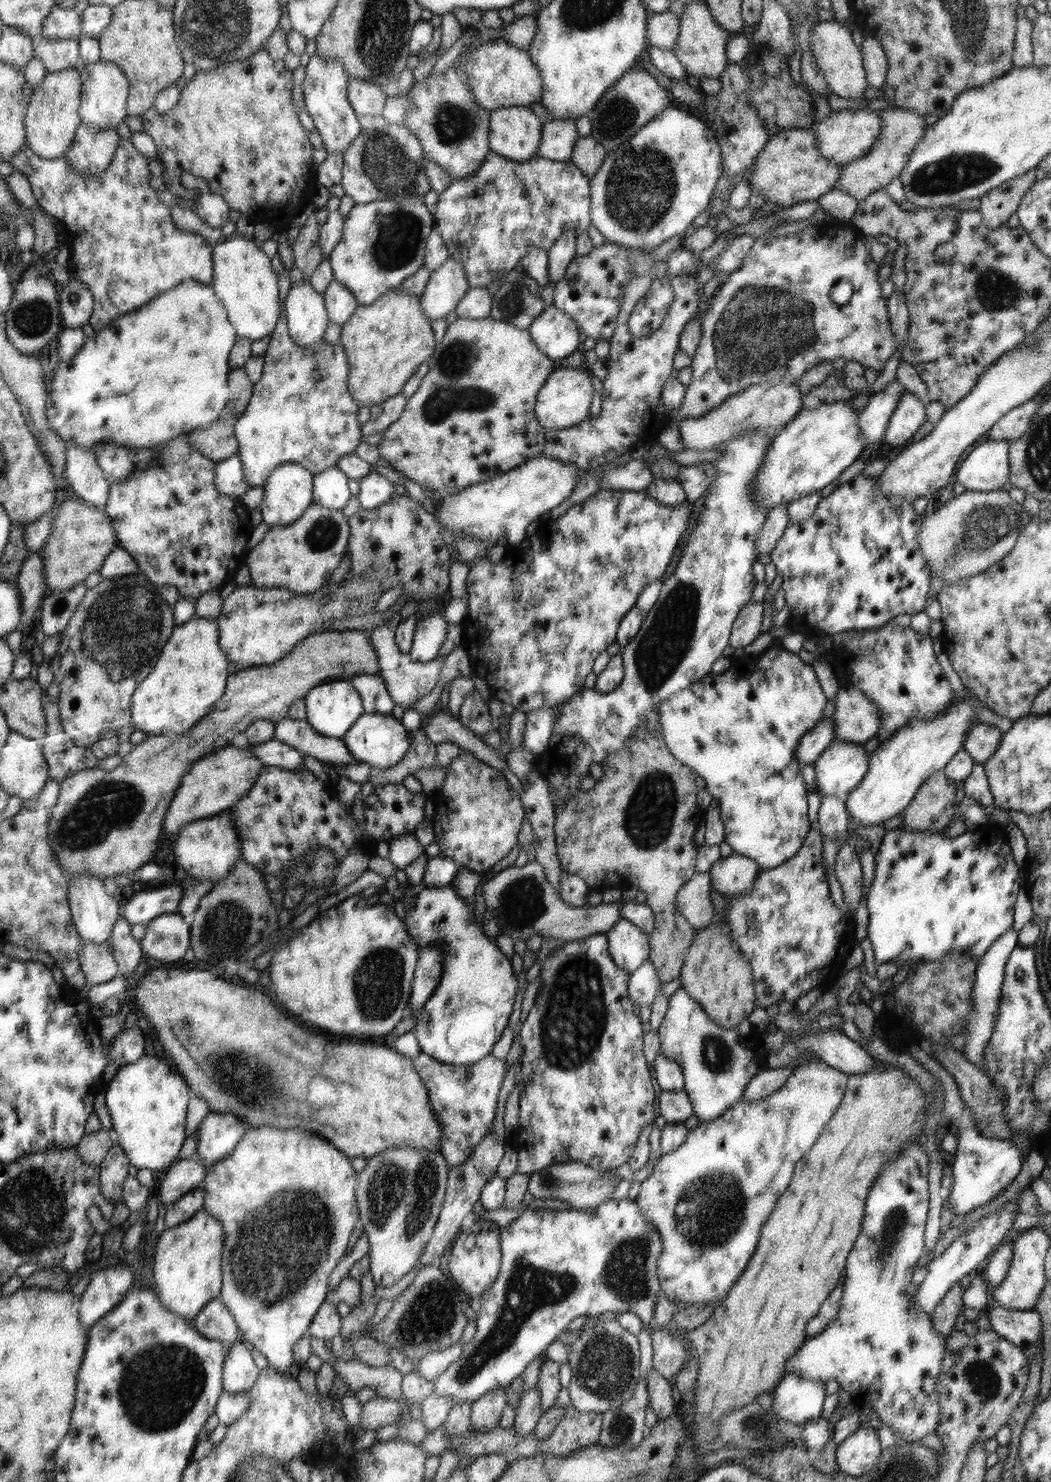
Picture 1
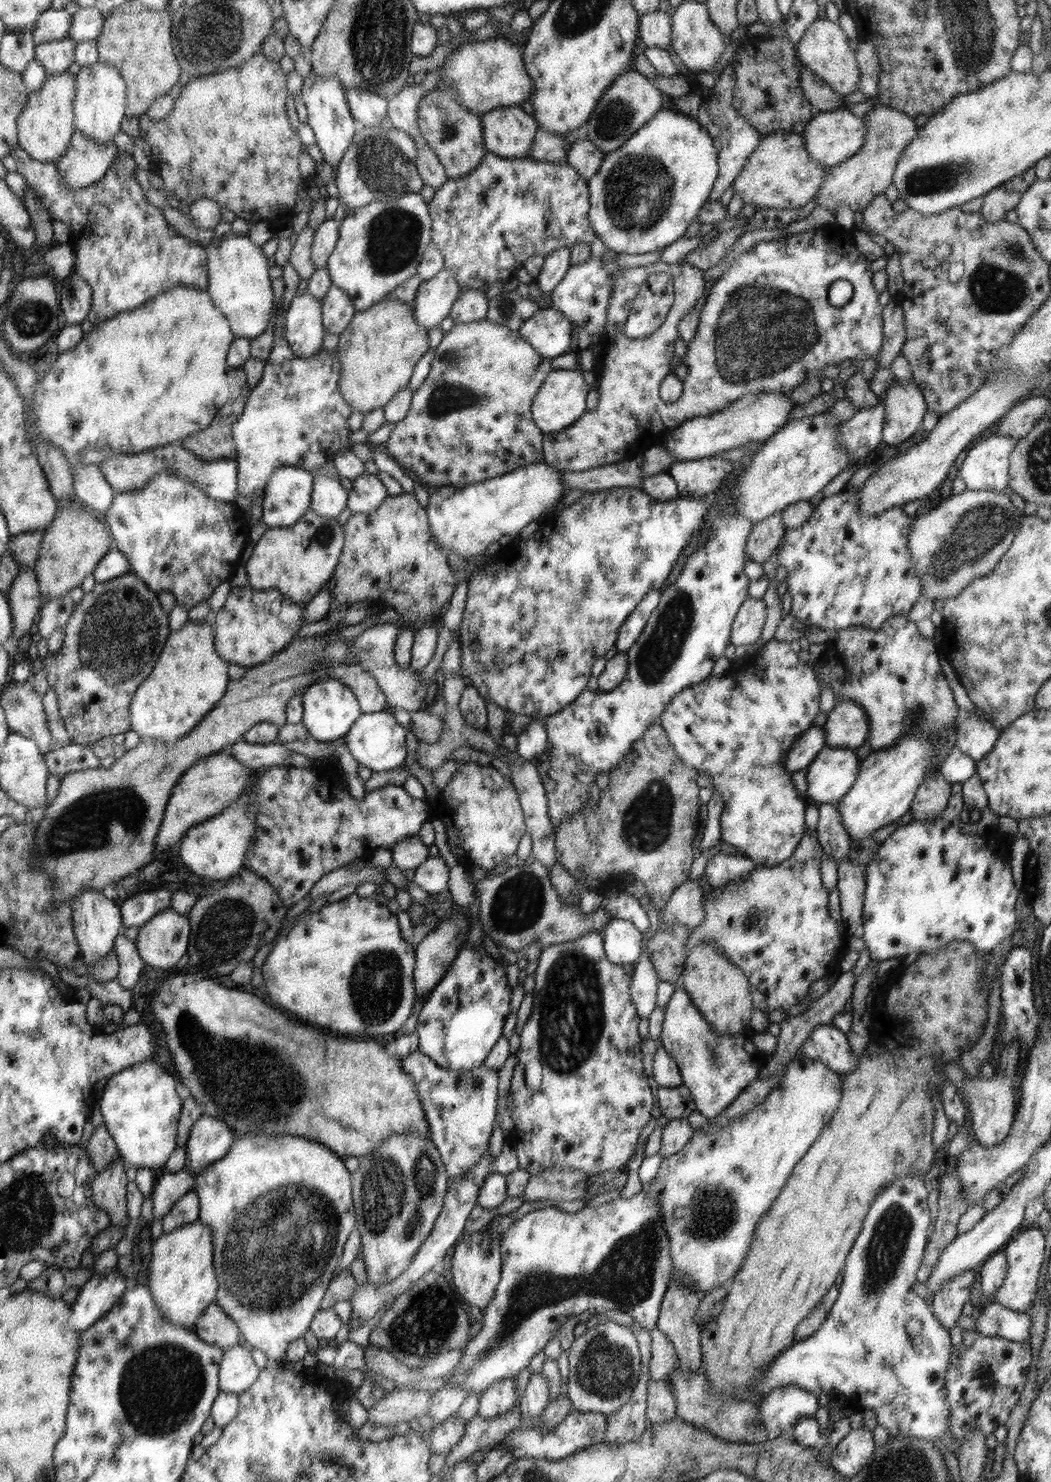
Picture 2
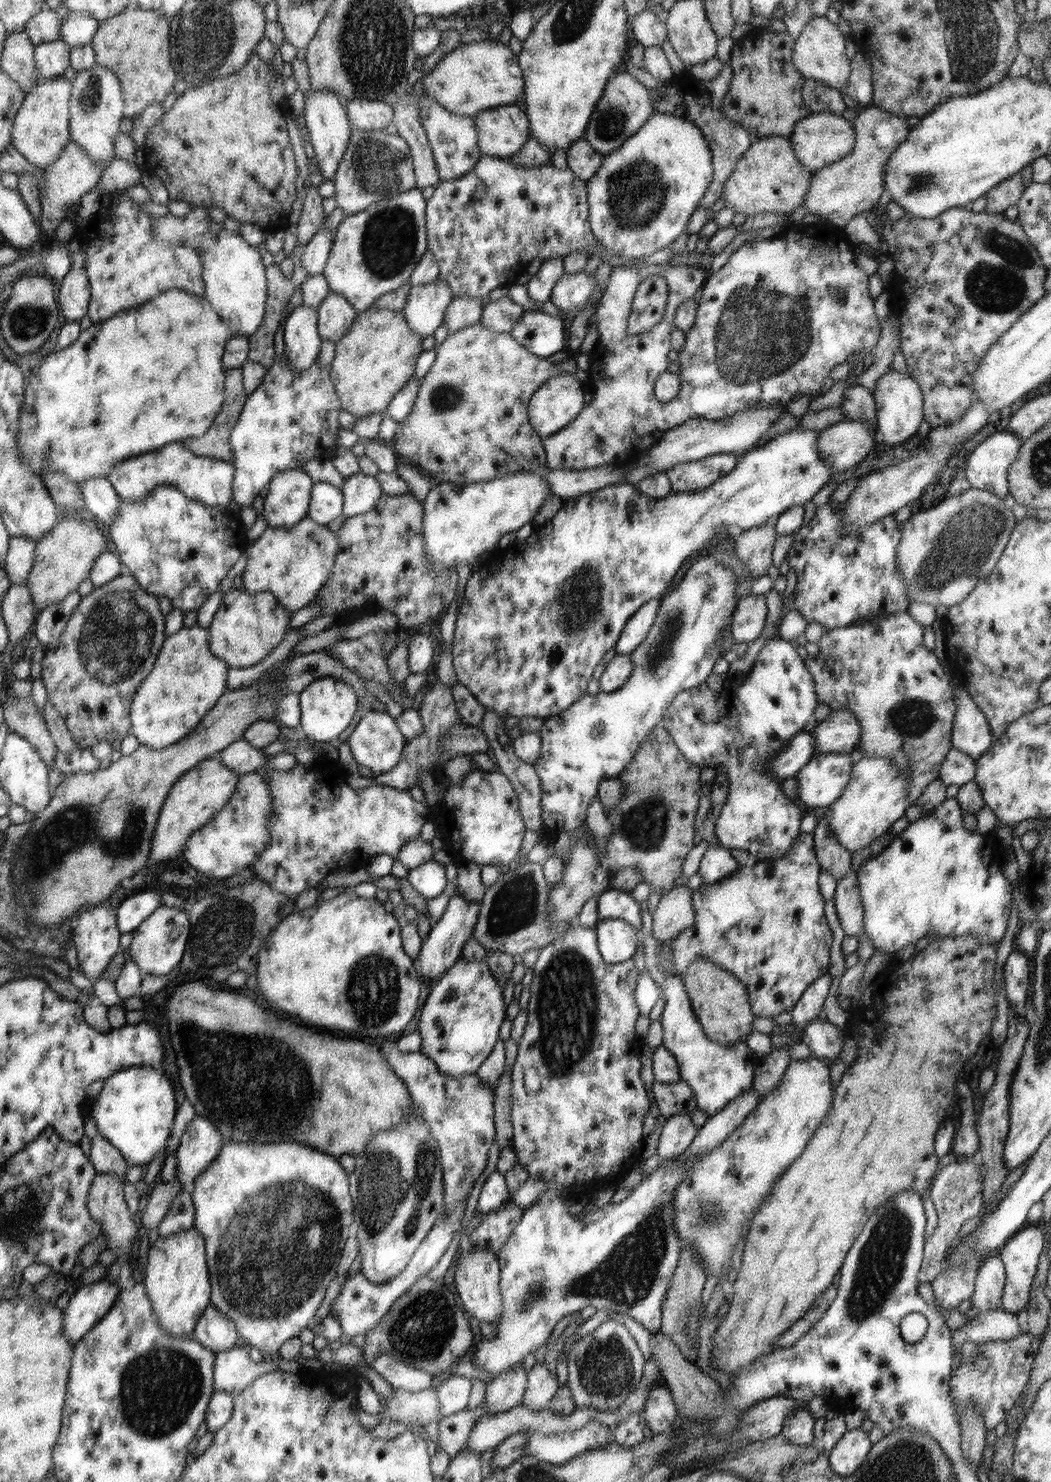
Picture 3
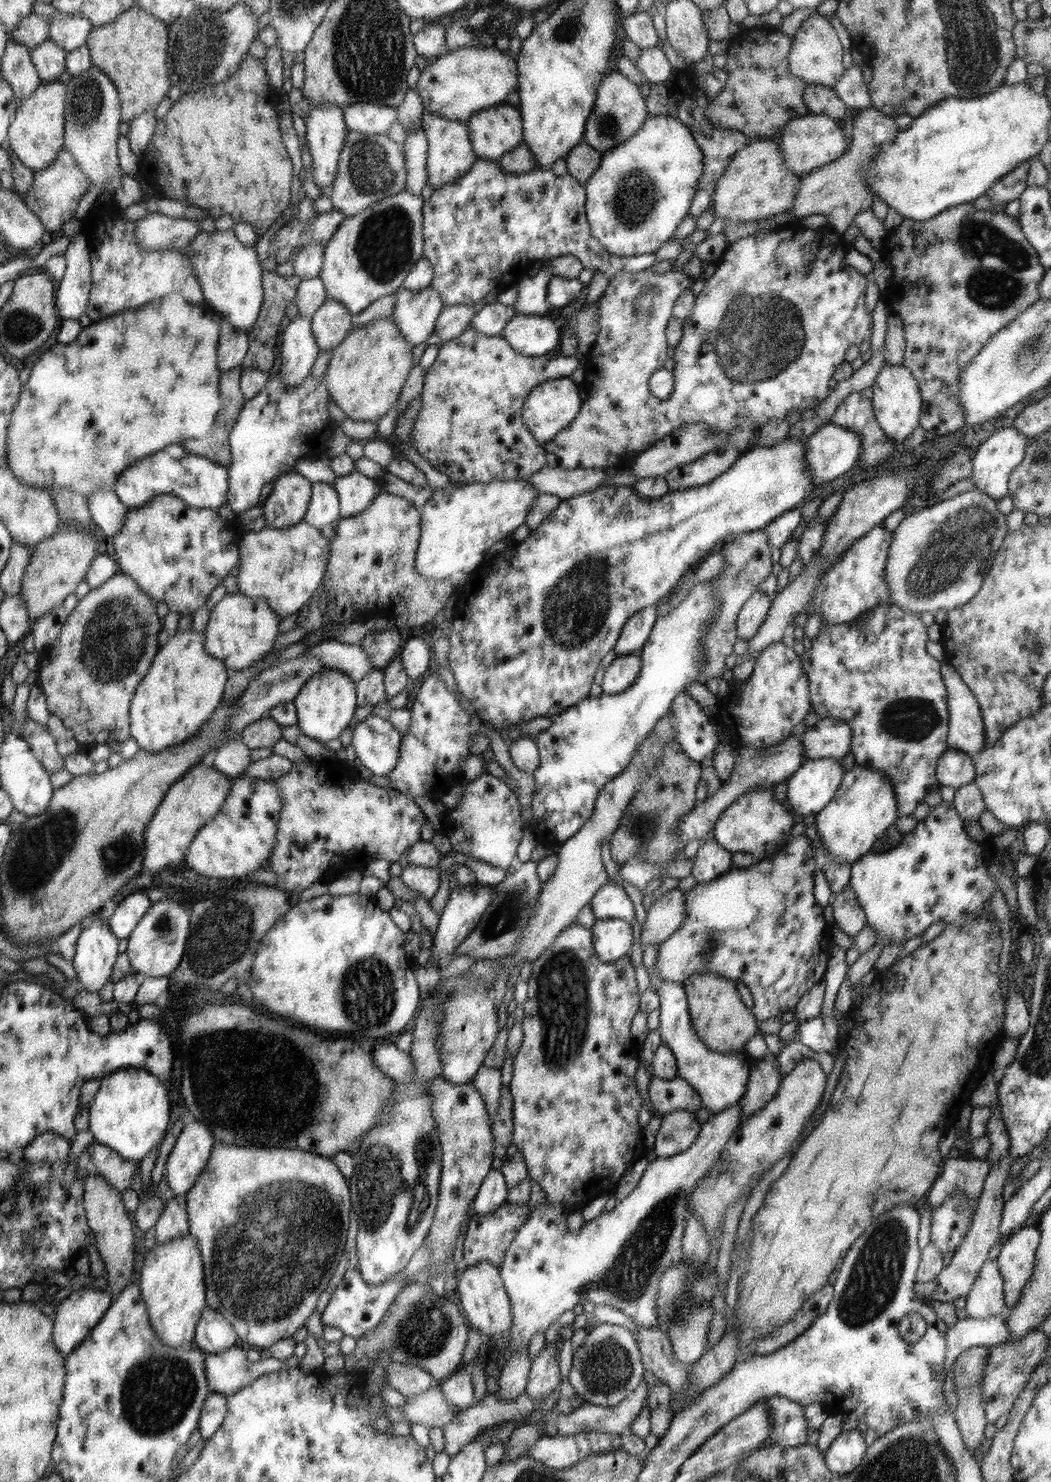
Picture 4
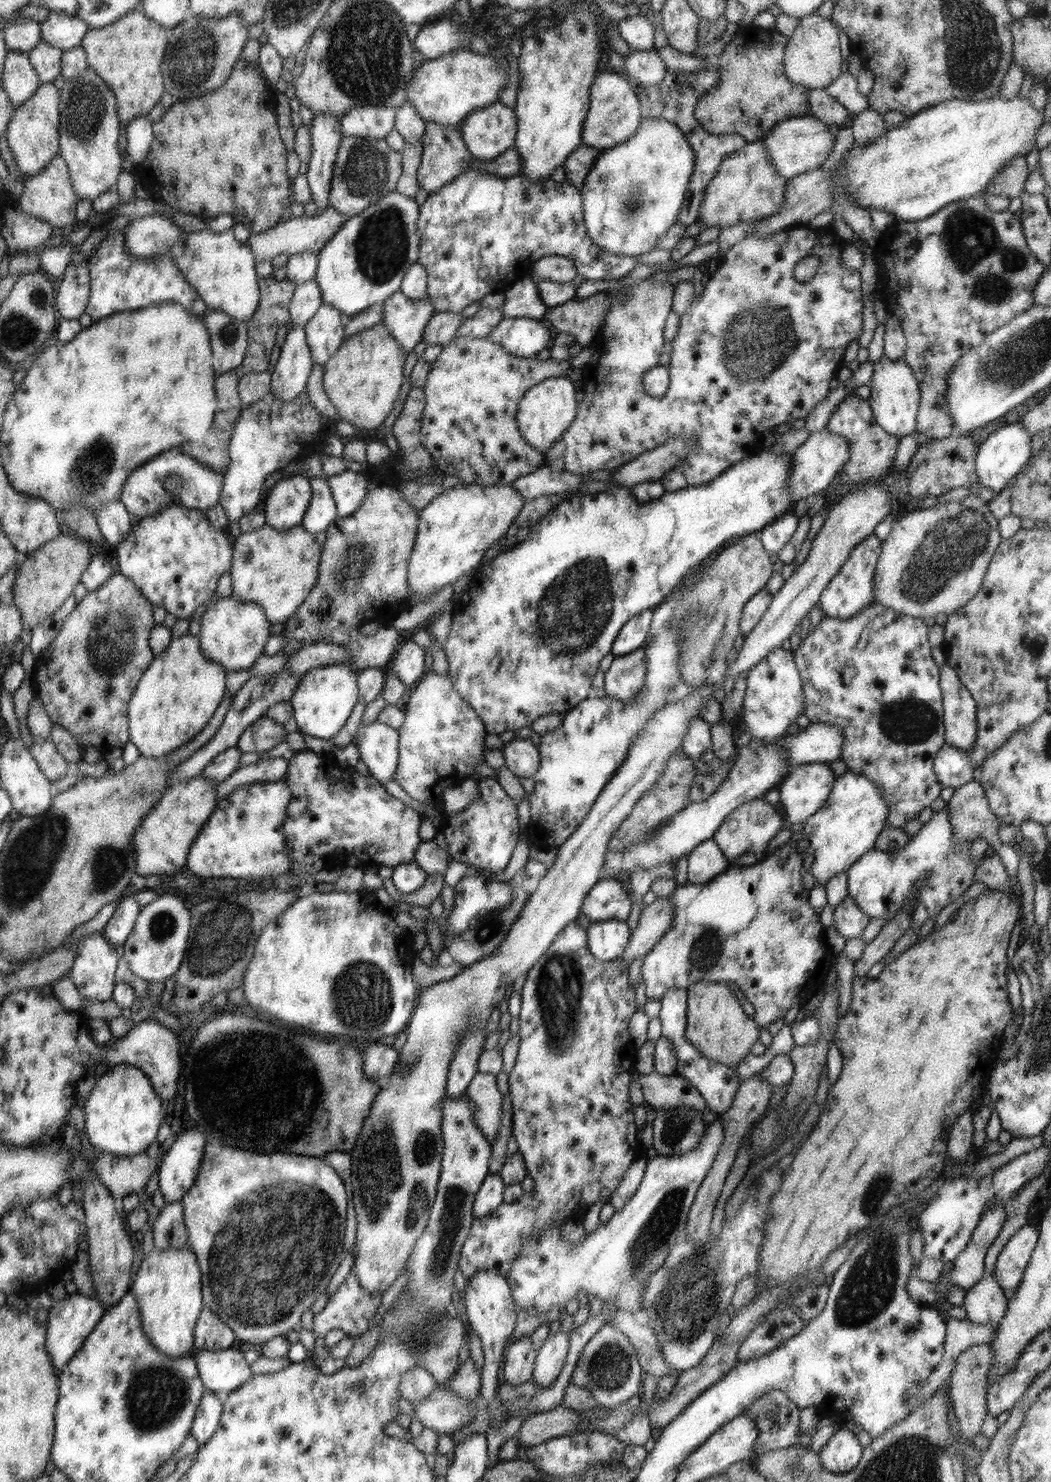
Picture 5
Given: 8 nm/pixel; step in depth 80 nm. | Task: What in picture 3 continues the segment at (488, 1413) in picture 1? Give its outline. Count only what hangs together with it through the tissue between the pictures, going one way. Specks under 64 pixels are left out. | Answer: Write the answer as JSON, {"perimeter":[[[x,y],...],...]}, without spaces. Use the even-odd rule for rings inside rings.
{"perimeter":[[[523,1366],[502,1372],[487,1384],[483,1406],[489,1414],[507,1411],[522,1404],[527,1387],[527,1375]]]}

